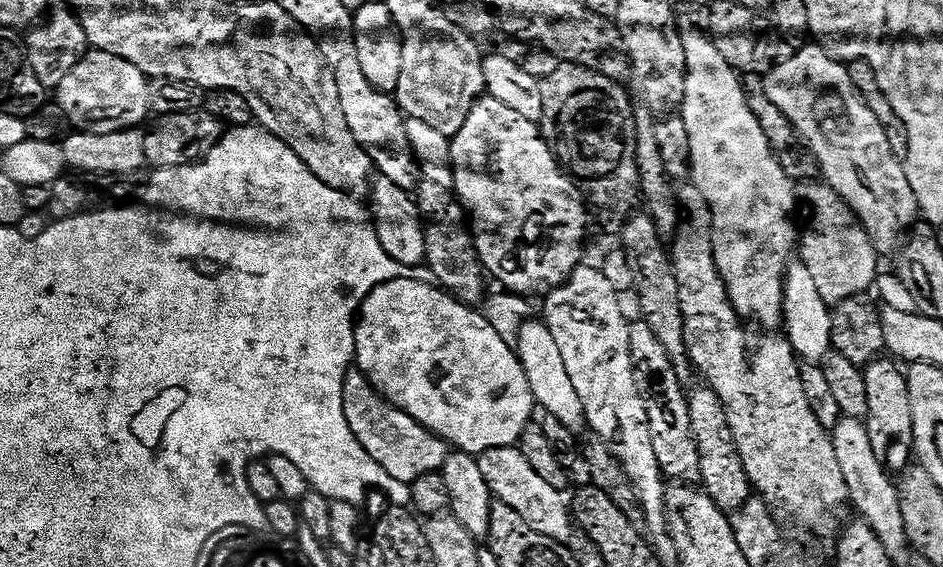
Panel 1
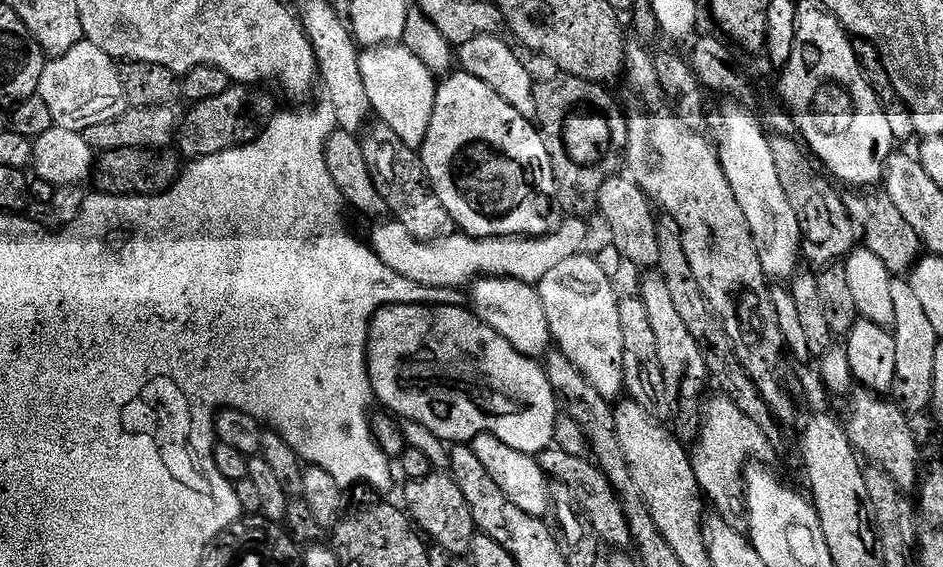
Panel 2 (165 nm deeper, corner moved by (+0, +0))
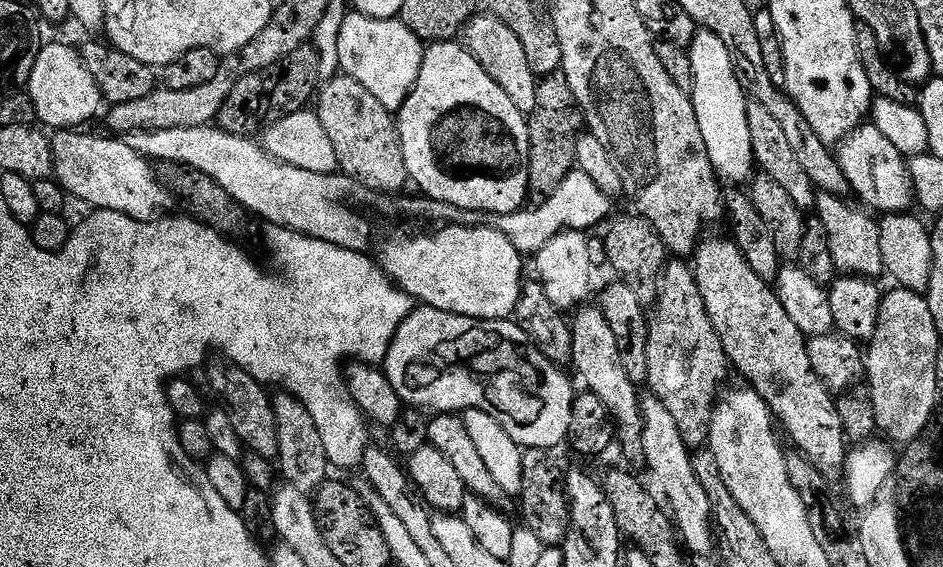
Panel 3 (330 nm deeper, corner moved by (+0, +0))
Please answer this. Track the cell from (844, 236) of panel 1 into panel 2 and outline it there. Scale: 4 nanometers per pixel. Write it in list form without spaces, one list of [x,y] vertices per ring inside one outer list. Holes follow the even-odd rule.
[[[776,134],[771,137],[770,143],[782,190],[786,190],[786,198],[790,198],[794,214],[800,216],[803,259],[816,264],[812,266],[827,266],[843,261],[848,253],[857,247],[858,230],[852,225],[843,195],[832,189],[833,181],[827,175],[824,177],[816,173],[817,165],[813,157],[792,139],[793,137],[788,134]]]

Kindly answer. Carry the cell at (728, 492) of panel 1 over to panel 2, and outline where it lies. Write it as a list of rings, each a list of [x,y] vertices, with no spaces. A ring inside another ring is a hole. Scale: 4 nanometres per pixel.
[[[648,274],[640,284],[638,299],[646,306],[646,315],[650,317],[650,326],[654,329],[654,339],[658,345],[658,362],[662,366],[662,378],[669,390],[680,388],[680,393],[675,393],[674,400],[678,405],[678,412],[684,416],[692,416],[701,411],[702,399],[700,395],[704,387],[709,387],[706,362],[702,358],[702,350],[698,350],[698,342],[690,335],[690,330],[682,323],[682,318],[674,307],[670,298],[670,290],[659,274]]]

